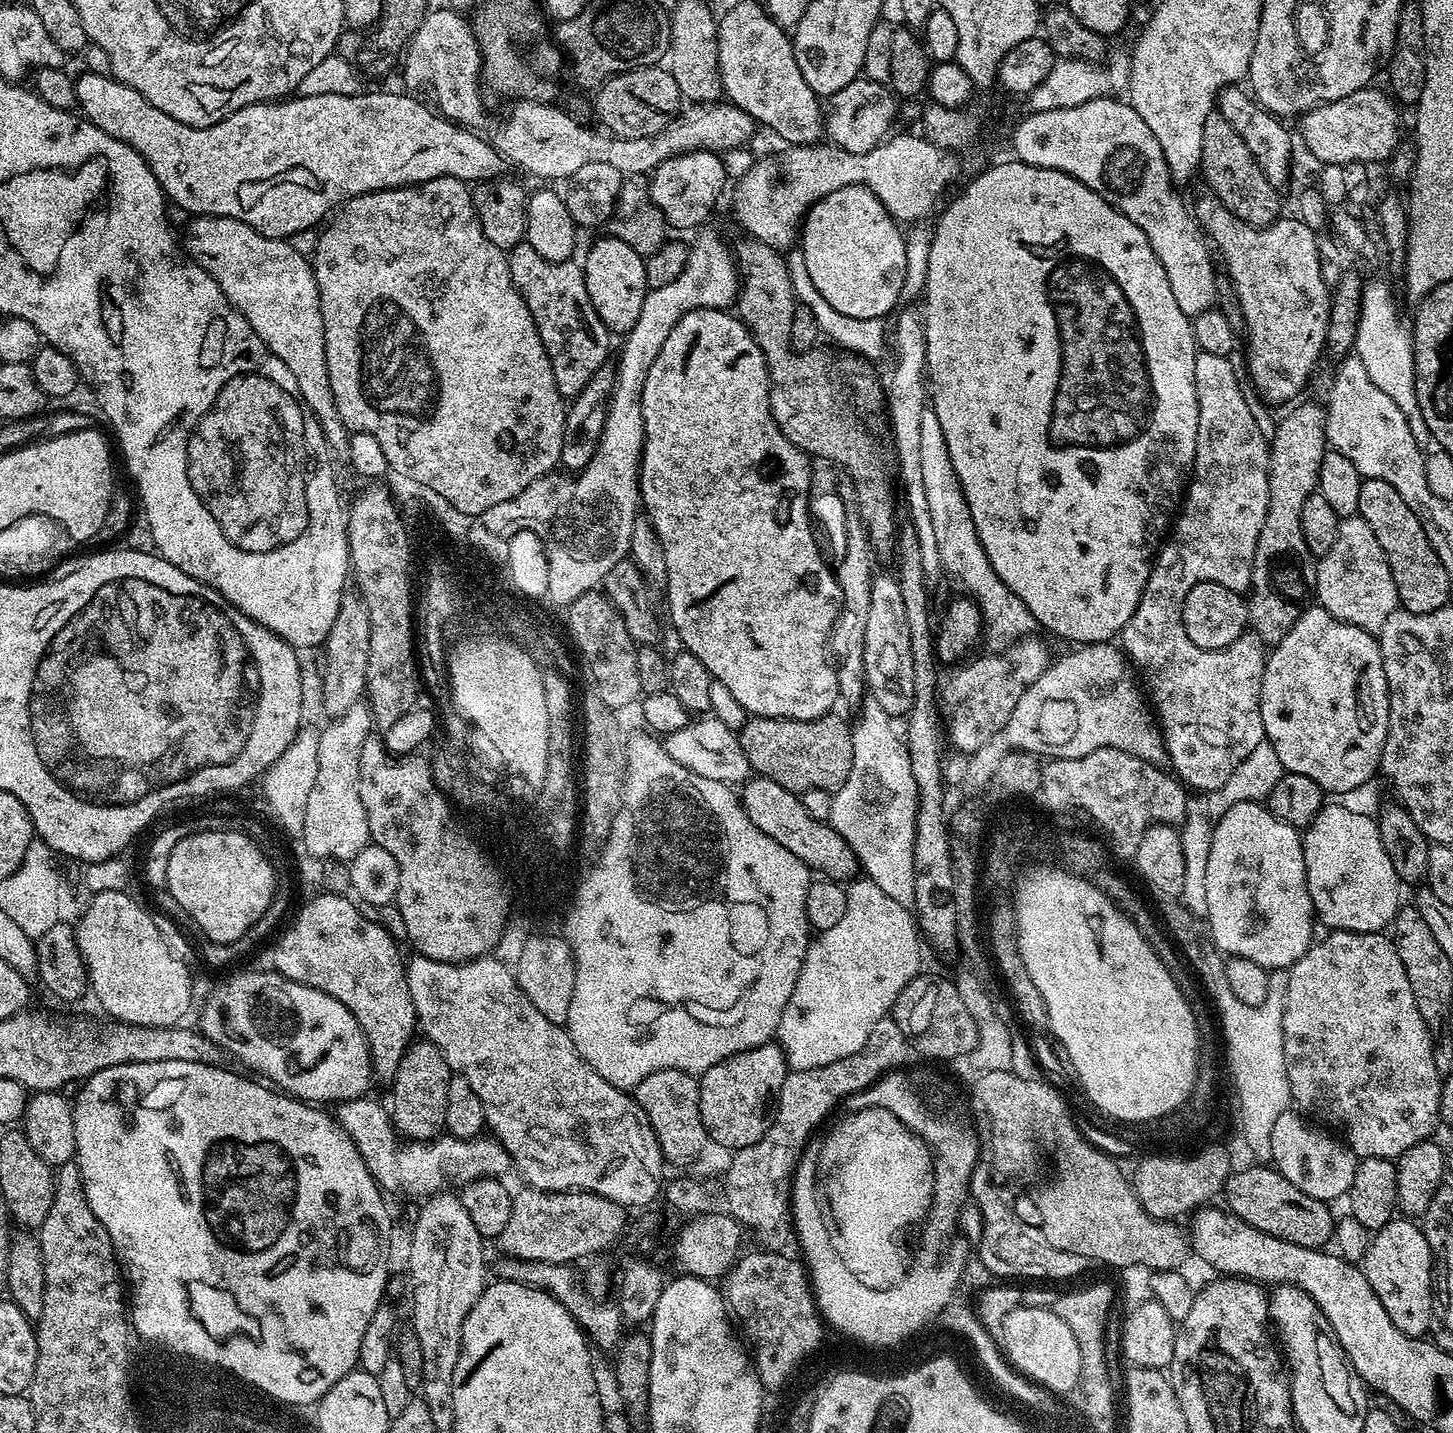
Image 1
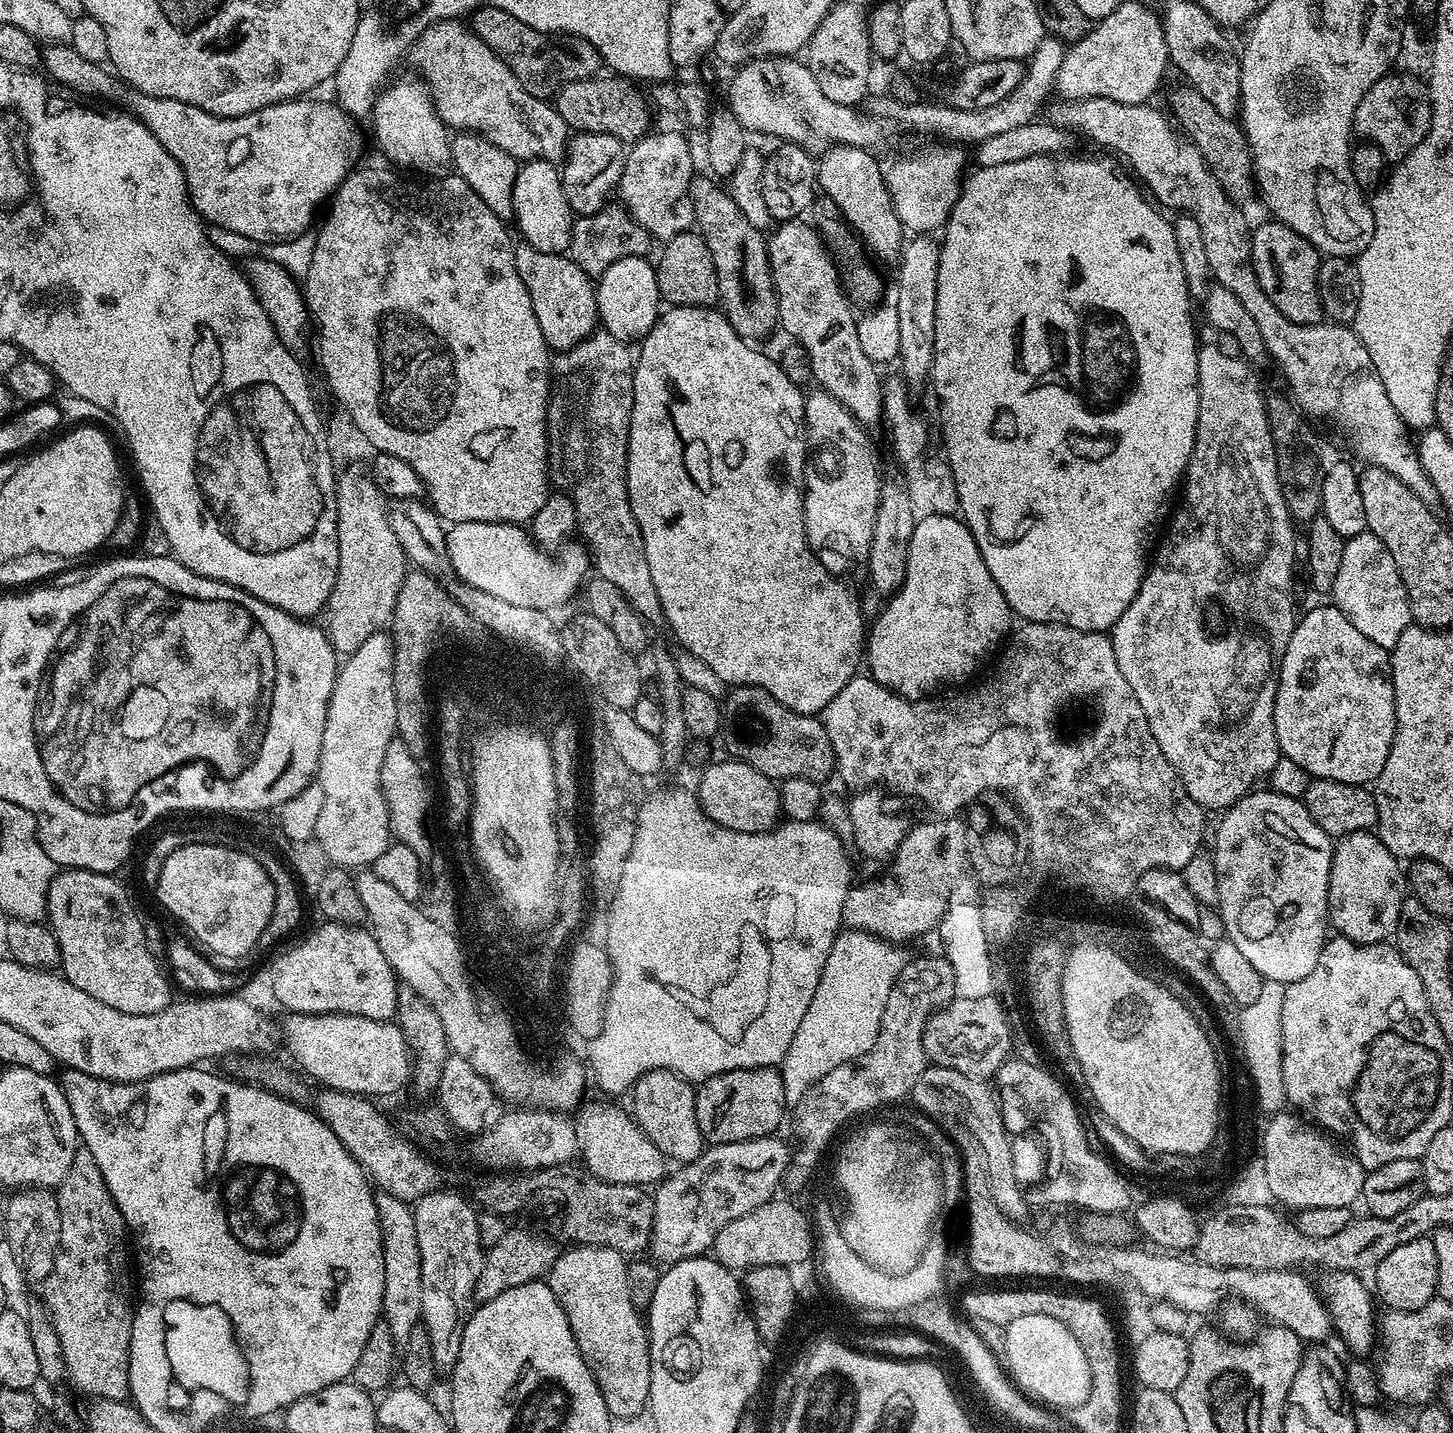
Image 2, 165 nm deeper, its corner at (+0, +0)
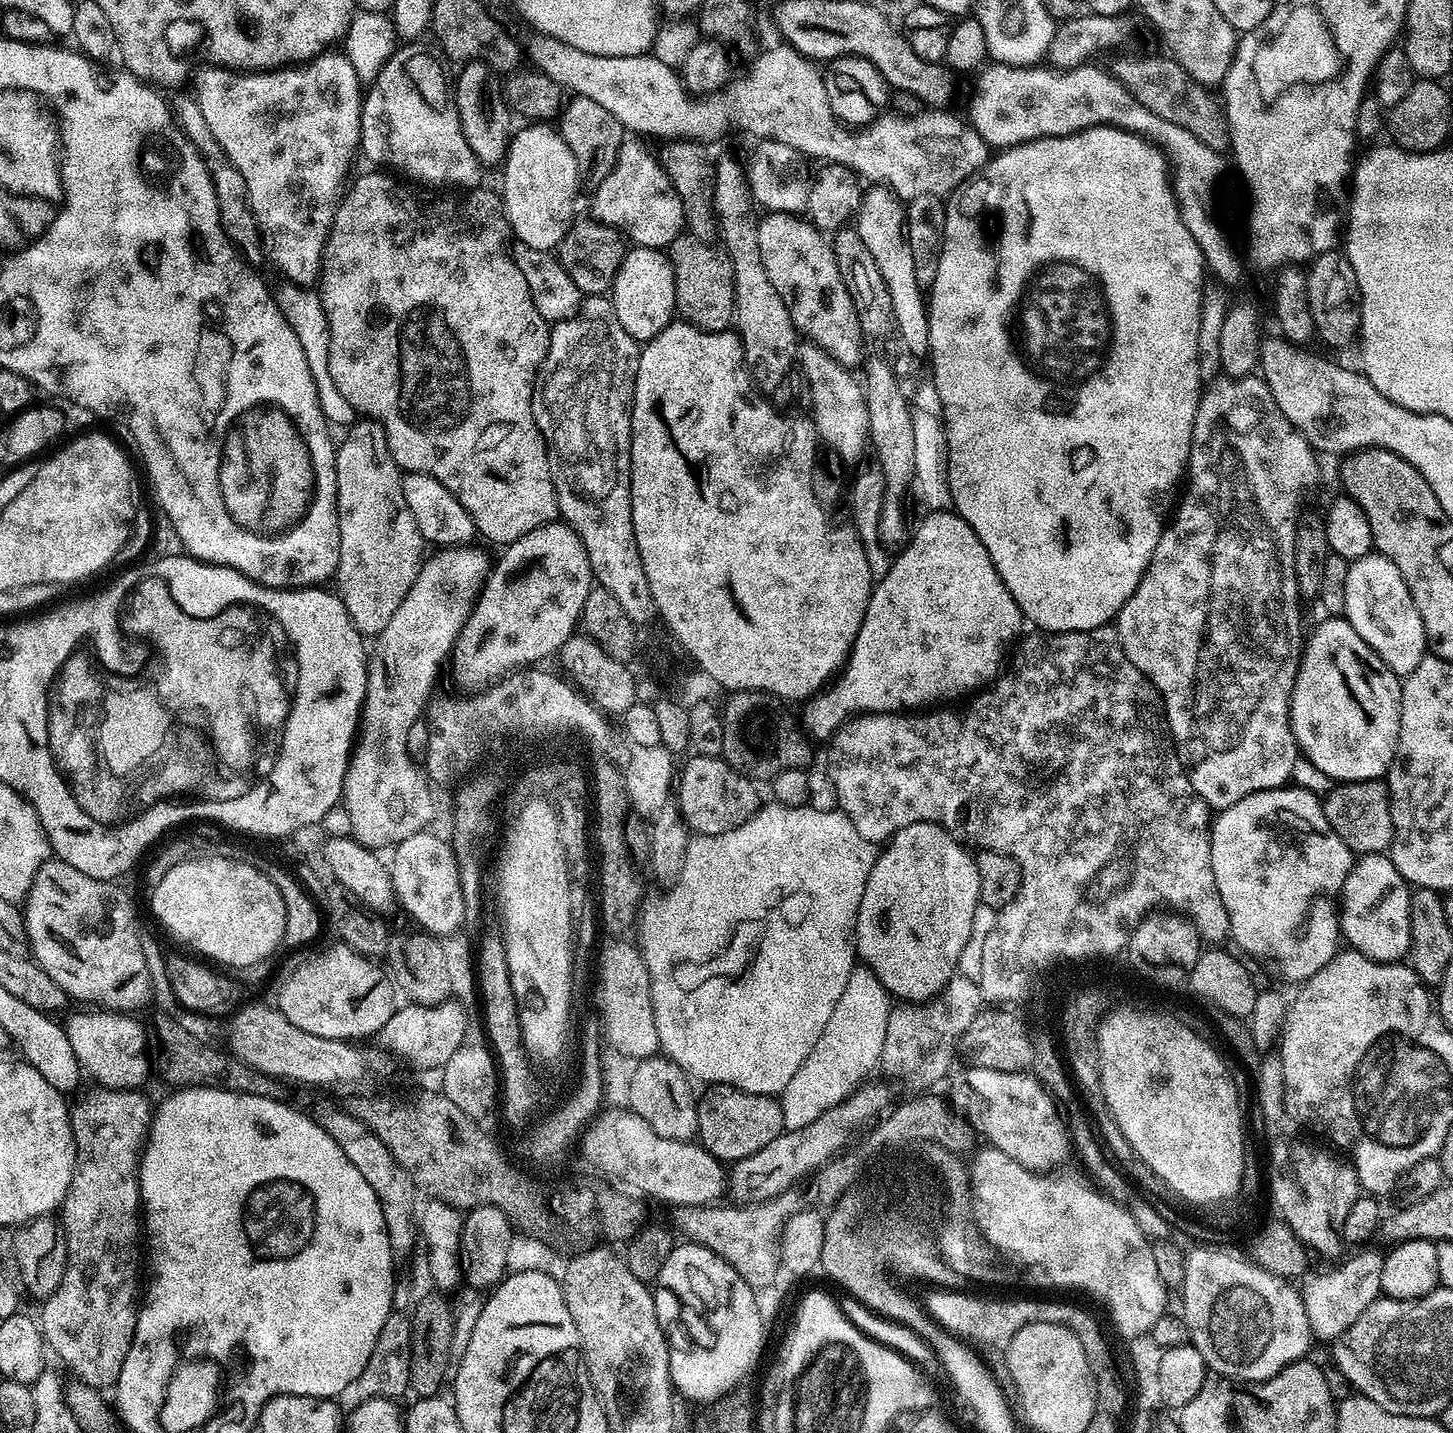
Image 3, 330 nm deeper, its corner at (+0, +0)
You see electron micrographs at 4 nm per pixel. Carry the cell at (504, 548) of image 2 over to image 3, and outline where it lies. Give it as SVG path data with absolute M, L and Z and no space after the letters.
M448 546L435 551L438 553L432 558L427 557L421 563L419 573L407 591L402 606L394 610L394 618L390 618L386 630L378 637L380 653L374 656L370 664L364 711L358 739L352 749L352 758L344 779L342 797L342 807L350 814L352 836L367 848L380 850L383 844L395 846L400 841L423 832L424 821L432 815L432 805L425 787L428 777L423 767L417 761L416 764L412 761L415 759L408 750L408 731L429 707L433 699L431 684L439 678L440 667L443 664L445 667L446 664L445 650L451 649L456 635L468 620L472 605L470 596L479 593L487 577L490 562L486 560L484 553L474 549L472 546Z

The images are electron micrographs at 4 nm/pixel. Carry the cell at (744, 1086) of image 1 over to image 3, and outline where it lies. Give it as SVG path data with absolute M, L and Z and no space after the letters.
M714 1084L699 1093L696 1106L698 1140L711 1156L721 1162L737 1162L769 1146L785 1130L782 1106L775 1096L743 1092L729 1084Z

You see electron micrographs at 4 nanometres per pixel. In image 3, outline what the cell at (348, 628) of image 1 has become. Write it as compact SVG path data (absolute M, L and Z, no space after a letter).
M360 418L346 433L348 437L341 444L339 441L336 448L340 561L334 588L356 629L365 637L376 638L394 618L394 610L402 606L419 573L426 542L420 537L418 526L414 526L406 498L402 498L402 470L390 454L383 424Z

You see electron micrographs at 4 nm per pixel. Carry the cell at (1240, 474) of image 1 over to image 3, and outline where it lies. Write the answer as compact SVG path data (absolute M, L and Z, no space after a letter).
M1240 374L1235 378L1221 378L1209 385L1200 397L1200 405L1194 418L1192 449L1188 455L1186 483L1183 485L1184 497L1181 500L1179 497L1178 507L1175 509L1176 517L1174 512L1164 533L1160 535L1158 546L1134 594L1130 594L1128 601L1120 607L1114 621L1120 644L1126 650L1126 658L1130 658L1130 662L1134 662L1134 666L1138 666L1138 670L1142 670L1146 678L1150 678L1150 682L1164 699L1164 712L1168 716L1172 743L1176 745L1176 752L1180 755L1194 790L1212 810L1234 806L1234 802L1242 802L1242 798L1255 792L1283 788L1292 779L1294 762L1298 755L1298 745L1292 733L1292 691L1302 655L1302 601L1294 574L1294 542L1298 521L1301 519L1300 503L1304 500L1304 492L1310 491L1320 476L1320 464L1316 459L1317 453L1308 439L1288 421L1282 410L1278 410L1274 394L1270 394L1268 383L1259 375Z

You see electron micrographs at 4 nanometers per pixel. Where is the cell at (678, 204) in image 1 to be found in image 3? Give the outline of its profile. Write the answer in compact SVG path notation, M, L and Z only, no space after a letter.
M636 138L625 139L624 145L618 150L618 158L614 162L614 168L606 178L591 193L592 211L591 215L606 227L615 228L621 237L627 238L633 245L642 248L667 249L685 231L684 207L682 198L674 190L670 178L664 167L660 165L655 155L648 153L648 148Z

